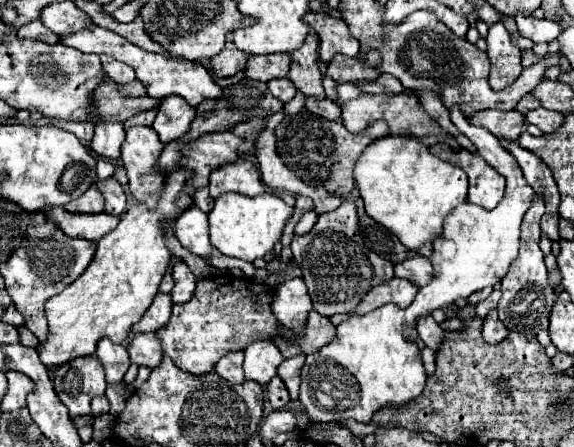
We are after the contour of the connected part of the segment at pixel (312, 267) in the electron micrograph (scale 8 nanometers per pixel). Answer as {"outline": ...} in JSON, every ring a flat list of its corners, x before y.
{"outline":[[343,200,341,206,329,214,321,214,311,232,295,236,291,242,293,260,301,266,303,280,309,288,313,308,323,314,351,314,367,292,379,284,393,280,393,264,371,250,359,246,359,218,353,200]]}

